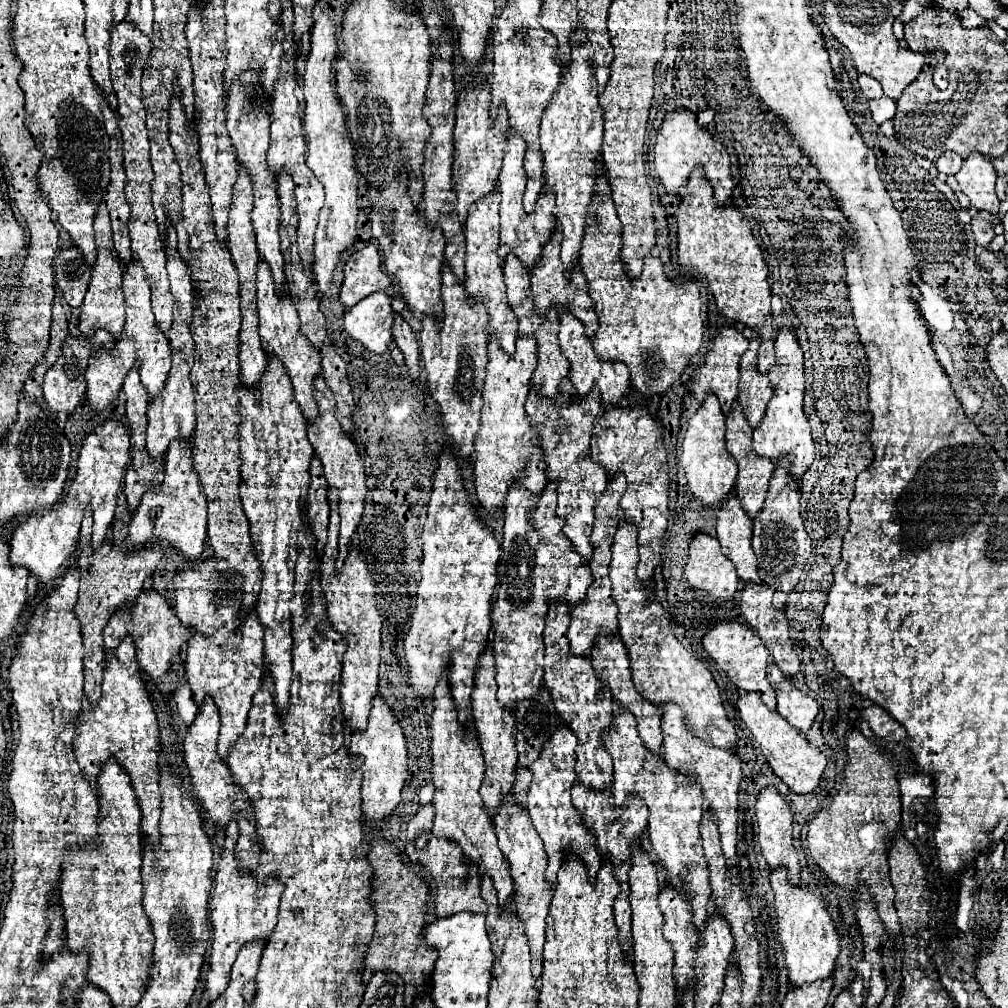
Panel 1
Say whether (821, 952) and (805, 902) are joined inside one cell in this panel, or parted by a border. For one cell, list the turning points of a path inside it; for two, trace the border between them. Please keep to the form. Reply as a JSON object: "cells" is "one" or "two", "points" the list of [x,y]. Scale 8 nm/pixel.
{"cells":"one","points":[[818,952],[804,936]]}

